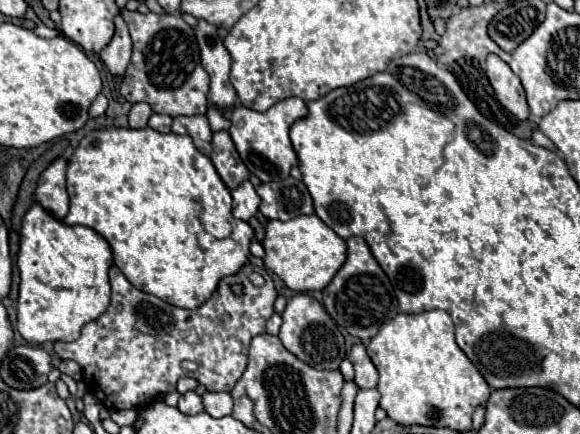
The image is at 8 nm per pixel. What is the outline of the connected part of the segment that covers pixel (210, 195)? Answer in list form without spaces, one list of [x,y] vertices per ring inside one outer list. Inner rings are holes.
[[[151,127],[145,129],[99,129],[99,131],[91,131],[89,135],[85,135],[79,143],[79,147],[75,149],[73,157],[69,159],[69,169],[67,169],[67,193],[71,199],[71,209],[67,213],[67,217],[63,219],[63,223],[67,225],[85,225],[91,227],[93,231],[97,231],[101,237],[107,239],[107,243],[113,249],[113,257],[115,257],[115,265],[123,271],[123,275],[129,279],[129,283],[133,283],[133,287],[151,293],[171,305],[177,307],[185,307],[185,309],[197,309],[201,307],[209,295],[213,295],[213,291],[217,289],[217,283],[227,277],[227,275],[235,275],[243,269],[243,265],[249,259],[249,245],[253,241],[253,229],[247,221],[235,219],[231,215],[231,193],[225,187],[225,183],[221,181],[219,173],[215,171],[211,159],[207,155],[203,155],[195,143],[191,141],[189,135],[175,135],[175,133],[159,133],[153,131]]]

